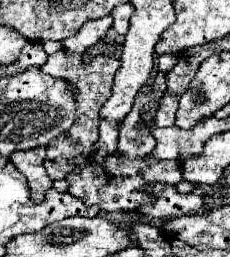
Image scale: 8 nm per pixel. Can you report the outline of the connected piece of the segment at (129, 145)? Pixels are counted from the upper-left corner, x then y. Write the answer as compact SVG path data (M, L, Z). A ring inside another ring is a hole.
M139 93L135 99L135 105L131 109L131 113L125 117L123 127L119 131L119 151L123 155L127 155L129 159L143 159L147 157L153 147L155 147L155 139L151 137L151 129L149 127L135 127L141 121L141 109L143 105L147 105L147 101L151 99L149 93Z

